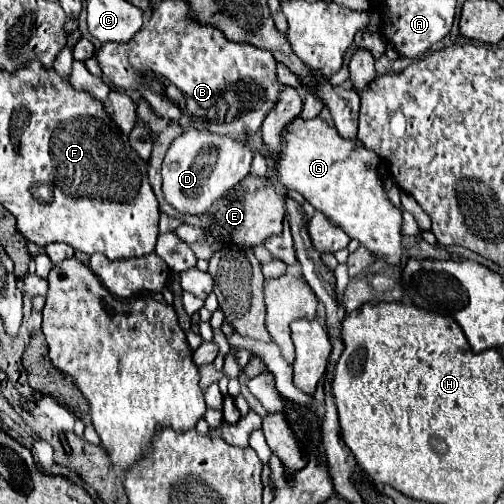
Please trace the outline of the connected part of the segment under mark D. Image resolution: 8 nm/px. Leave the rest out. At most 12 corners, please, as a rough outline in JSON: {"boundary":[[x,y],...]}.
{"boundary":[[186,130],[162,162],[164,200],[204,214],[250,174],[238,140]]}

